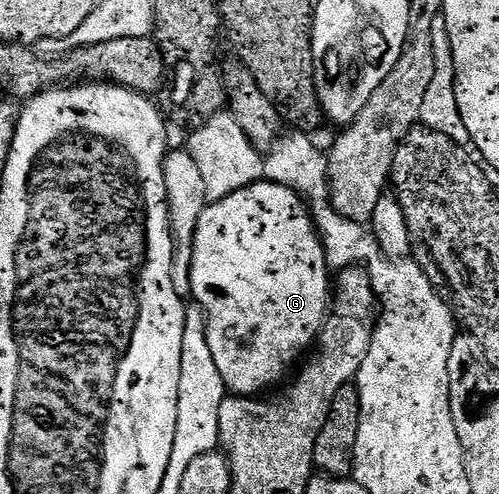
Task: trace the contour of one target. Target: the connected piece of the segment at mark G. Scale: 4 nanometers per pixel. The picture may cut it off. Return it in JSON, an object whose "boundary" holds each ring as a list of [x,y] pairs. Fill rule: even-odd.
{"boundary":[[[266,180],[254,182],[252,186],[241,188],[229,196],[225,196],[220,202],[210,203],[203,209],[201,218],[197,220],[195,238],[189,251],[189,257],[191,257],[190,297],[196,298],[199,301],[196,302],[198,309],[205,312],[209,352],[213,352],[213,361],[217,363],[217,372],[221,372],[224,387],[235,396],[259,396],[264,393],[262,390],[270,391],[272,388],[278,387],[284,381],[282,378],[287,373],[289,373],[288,375],[292,373],[291,365],[295,361],[298,363],[316,345],[319,332],[323,328],[323,319],[327,317],[329,309],[329,278],[327,282],[329,267],[323,251],[323,239],[319,237],[319,231],[315,229],[315,220],[311,216],[308,203],[287,186]]]}

